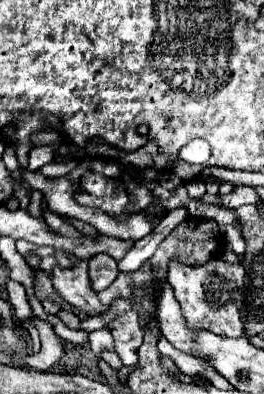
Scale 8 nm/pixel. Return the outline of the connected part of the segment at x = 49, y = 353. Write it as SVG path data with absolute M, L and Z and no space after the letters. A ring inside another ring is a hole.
M36 320L36 326L38 326L38 332L40 332L42 348L40 348L38 356L22 358L20 362L31 368L48 370L52 364L56 364L60 360L64 346L62 346L62 340L58 340L58 336L54 334L52 324L46 324L42 320Z

